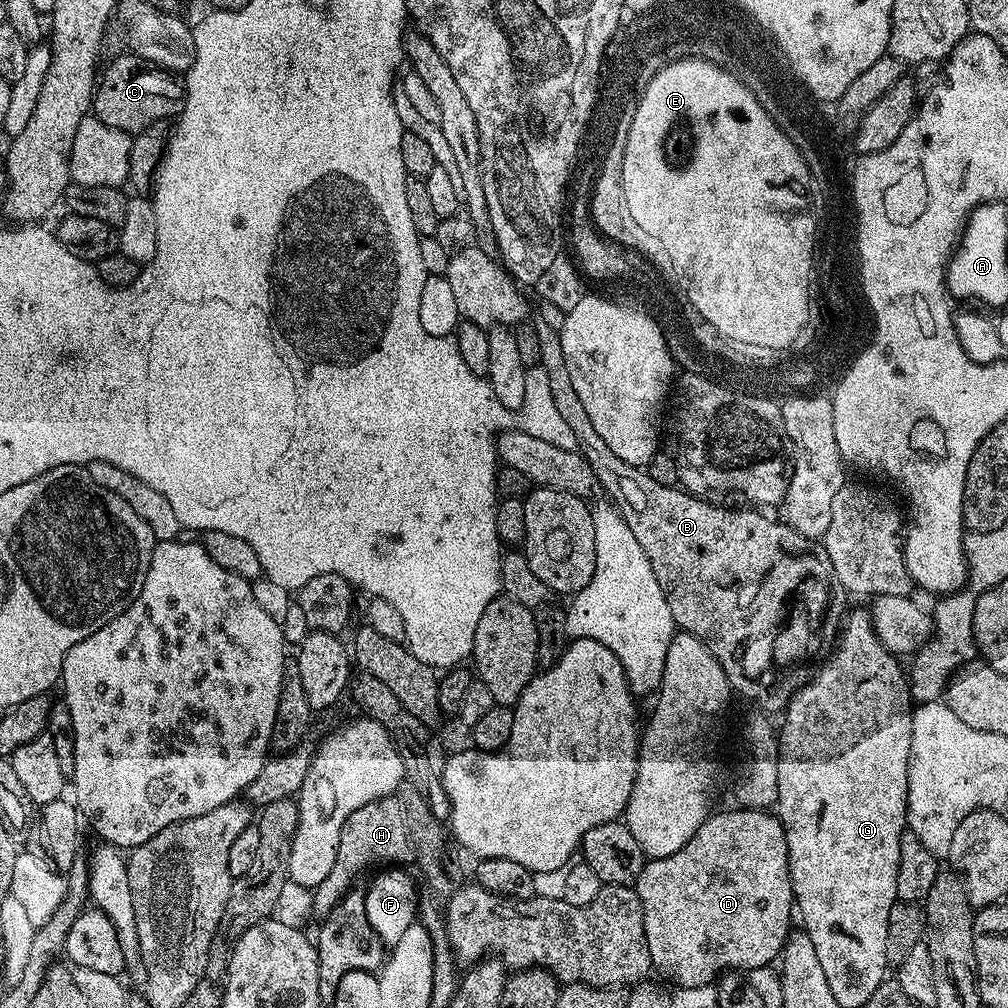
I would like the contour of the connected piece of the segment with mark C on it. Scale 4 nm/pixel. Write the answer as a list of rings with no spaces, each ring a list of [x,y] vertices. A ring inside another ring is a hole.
[[[135,54],[127,55],[114,57],[105,68],[103,65],[92,97],[91,111],[94,115],[106,122],[106,126],[114,126],[114,130],[129,134],[179,117],[184,108],[183,83],[169,69],[159,68]]]

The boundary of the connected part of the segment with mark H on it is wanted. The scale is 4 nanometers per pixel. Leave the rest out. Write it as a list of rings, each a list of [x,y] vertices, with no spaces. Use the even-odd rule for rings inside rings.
[[[395,795],[383,796],[374,802],[366,802],[366,806],[358,806],[350,818],[342,826],[342,834],[338,838],[338,855],[334,858],[334,866],[330,874],[314,889],[312,895],[313,917],[326,918],[336,911],[340,900],[357,883],[356,879],[367,868],[378,866],[408,866],[413,863],[412,844],[408,841],[406,818],[402,814],[402,806]]]

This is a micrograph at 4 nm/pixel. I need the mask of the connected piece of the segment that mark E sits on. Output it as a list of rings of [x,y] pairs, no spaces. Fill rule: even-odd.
[[[701,58],[673,59],[652,74],[643,88],[644,93],[639,93],[633,110],[633,121],[630,122],[622,156],[620,192],[626,200],[626,209],[650,238],[662,242],[662,250],[669,254],[670,271],[684,287],[686,300],[696,300],[695,308],[700,308],[699,312],[708,316],[708,321],[716,324],[716,329],[724,329],[724,332],[728,332],[727,337],[736,336],[736,340],[752,344],[788,344],[788,340],[792,340],[792,332],[796,332],[804,320],[804,296],[808,296],[808,259],[818,252],[818,240],[812,236],[808,196],[804,196],[804,180],[808,180],[808,176],[804,176],[800,156],[796,156],[796,152],[792,152],[792,144],[784,140],[784,130],[776,124],[768,124],[772,115],[762,108],[751,90],[739,77],[716,63]]]

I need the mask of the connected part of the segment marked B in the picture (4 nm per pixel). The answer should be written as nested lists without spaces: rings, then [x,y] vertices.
[[[535,312],[531,313],[530,323],[538,334],[538,341],[541,347],[539,367],[543,368],[546,374],[550,402],[557,408],[558,414],[562,414],[562,419],[566,421],[566,426],[570,426],[570,430],[574,430],[576,448],[594,470],[599,487],[601,489],[604,487],[608,491],[608,496],[612,499],[609,501],[620,511],[622,518],[626,518],[626,526],[630,526],[630,530],[634,530],[634,538],[638,538],[638,546],[642,546],[646,558],[650,558],[652,569],[658,578],[658,586],[662,586],[662,594],[670,606],[672,621],[676,624],[677,629],[691,632],[692,635],[697,636],[712,651],[714,658],[722,666],[729,685],[735,691],[737,688],[746,699],[757,700],[762,707],[779,713],[788,707],[788,701],[792,699],[794,688],[793,685],[790,686],[788,683],[791,682],[792,675],[795,674],[800,660],[806,659],[807,656],[816,656],[819,652],[825,651],[824,653],[827,653],[835,645],[840,635],[844,617],[850,608],[850,603],[848,604],[850,593],[847,588],[842,586],[842,582],[838,582],[838,574],[834,574],[834,562],[830,562],[830,554],[826,554],[823,543],[798,534],[798,530],[794,530],[790,525],[784,523],[783,519],[776,518],[776,520],[771,520],[770,517],[763,516],[760,513],[763,511],[757,510],[752,506],[744,506],[748,508],[715,508],[714,505],[708,504],[712,502],[699,496],[693,496],[691,492],[685,492],[683,487],[671,488],[670,486],[662,486],[662,482],[654,482],[654,478],[650,478],[644,468],[635,468],[626,462],[622,462],[622,458],[618,458],[618,454],[614,454],[614,450],[610,450],[610,446],[606,446],[606,442],[602,442],[601,436],[598,435],[598,430],[594,430],[590,417],[586,415],[586,409],[582,406],[582,401],[580,401],[578,393],[574,390],[574,381],[570,379],[570,369],[566,366],[566,354],[562,354],[562,342],[560,341],[559,331],[554,327],[554,324],[552,328],[551,322],[542,313]]]

